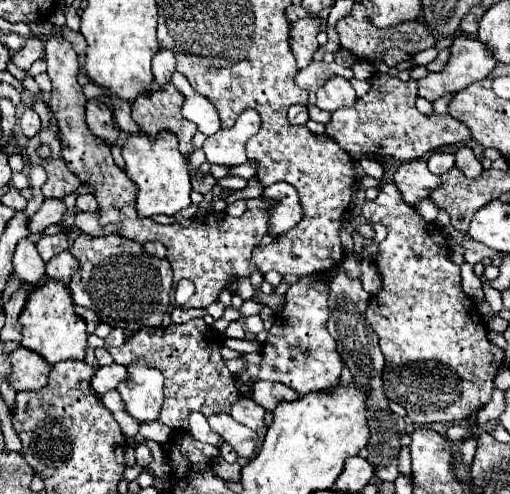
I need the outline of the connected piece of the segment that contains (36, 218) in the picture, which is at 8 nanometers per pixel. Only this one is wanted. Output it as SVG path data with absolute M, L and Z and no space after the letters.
M44 199L42 207L38 209L38 213L32 215L32 219L28 223L30 233L40 233L48 225L60 223L62 217L64 217L64 213L66 213L66 205L60 199Z

